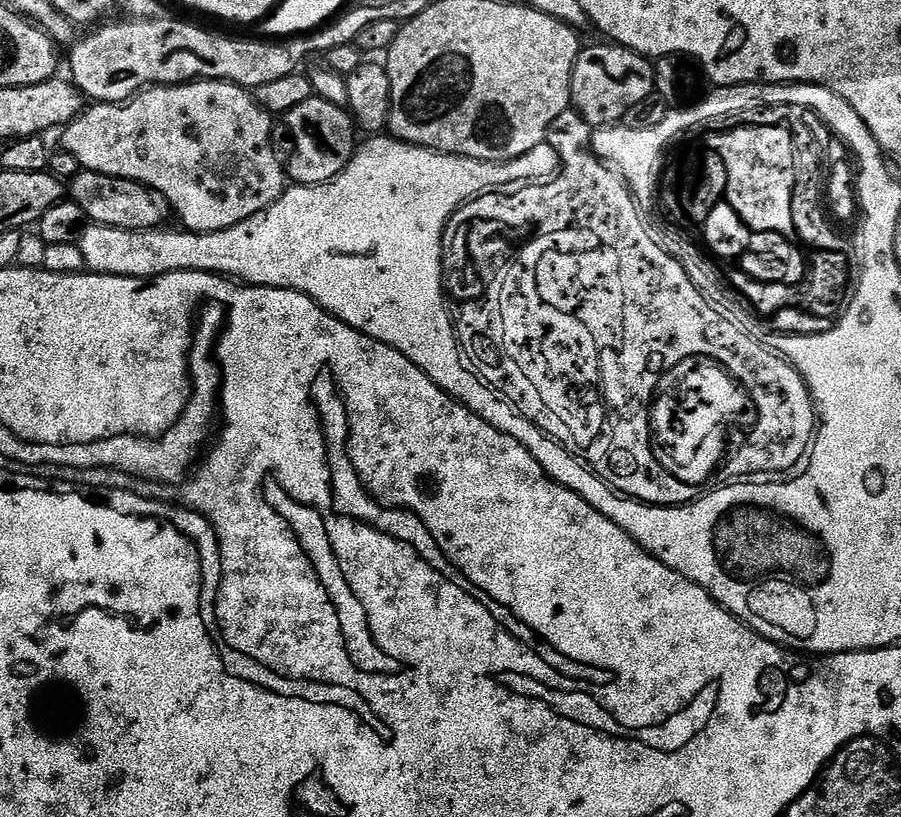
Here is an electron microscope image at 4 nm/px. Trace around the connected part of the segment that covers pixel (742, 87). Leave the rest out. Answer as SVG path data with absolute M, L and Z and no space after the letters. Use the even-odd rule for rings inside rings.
M735 84L734 86L716 86L705 95L703 100L699 100L694 106L679 109L678 116L680 116L680 120L684 123L684 126L691 126L701 124L707 120L721 120L724 116L729 116L731 112L752 114L755 113L755 108L760 108L763 104L789 104L792 108L805 108L806 111L813 112L822 123L829 124L832 127L830 129L831 135L855 143L858 150L862 152L867 151L866 148L871 146L873 149L870 154L871 161L876 162L881 159L880 143L871 136L866 122L862 122L862 118L858 118L858 110L854 110L854 106L850 106L850 102L846 102L846 98L838 98L838 94L834 94L834 90L826 90L817 84Z

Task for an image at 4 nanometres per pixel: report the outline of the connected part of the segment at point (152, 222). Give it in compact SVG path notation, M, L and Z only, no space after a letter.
M81 170L70 180L70 199L78 206L82 206L85 217L93 224L105 224L122 230L146 230L147 228L159 228L165 223L166 205L152 189L133 180L123 180L117 176L107 176L101 172L89 172Z

